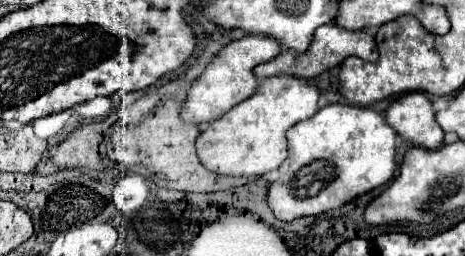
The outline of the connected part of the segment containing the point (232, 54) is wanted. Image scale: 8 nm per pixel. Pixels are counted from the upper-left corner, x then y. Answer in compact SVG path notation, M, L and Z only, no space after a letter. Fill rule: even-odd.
M245 35L237 41L231 41L227 47L219 51L219 55L207 65L203 75L191 85L187 103L183 105L183 111L181 111L183 121L189 121L189 123L215 121L223 117L229 109L233 109L237 103L249 99L259 87L259 79L255 77L253 69L259 63L275 59L279 51L281 51L281 43L275 37L267 37L267 35Z

